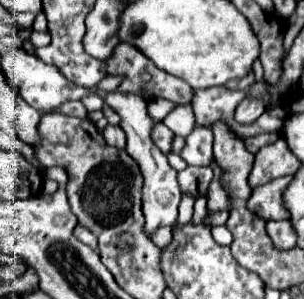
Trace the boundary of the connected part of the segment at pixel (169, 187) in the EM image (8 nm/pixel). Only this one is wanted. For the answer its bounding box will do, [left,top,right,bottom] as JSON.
[98,91,180,235]

